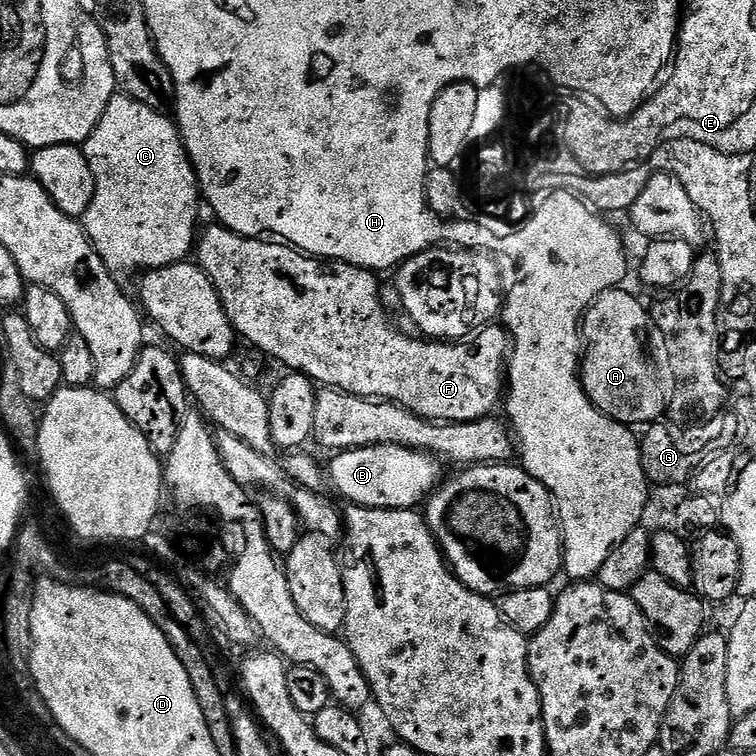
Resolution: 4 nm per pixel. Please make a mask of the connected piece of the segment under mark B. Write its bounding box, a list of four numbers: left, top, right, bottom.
[326,444,441,508]

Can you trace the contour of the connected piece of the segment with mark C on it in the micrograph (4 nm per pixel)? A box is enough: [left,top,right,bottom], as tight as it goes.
[82,94,202,274]

